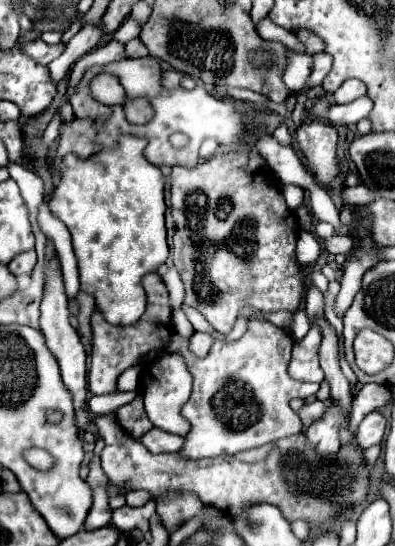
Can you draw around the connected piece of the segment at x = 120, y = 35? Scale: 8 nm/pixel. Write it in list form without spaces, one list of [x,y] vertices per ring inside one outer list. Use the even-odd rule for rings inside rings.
[[[128,16],[128,18],[122,22],[122,26],[118,28],[118,32],[114,32],[114,40],[118,40],[118,42],[124,42],[124,44],[126,44],[128,40],[138,38],[140,30],[142,30],[142,26],[138,24],[138,20],[136,20],[136,18],[132,18],[132,16]]]

